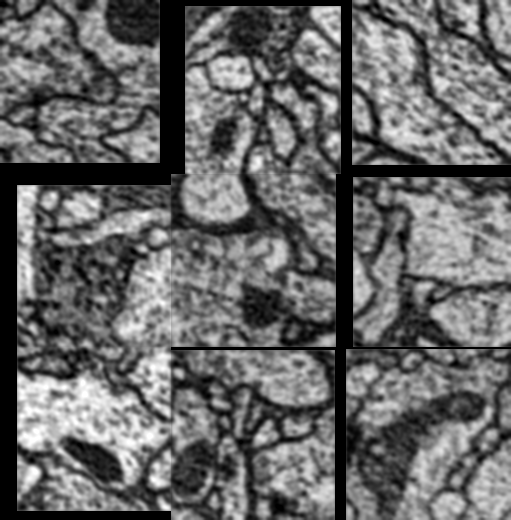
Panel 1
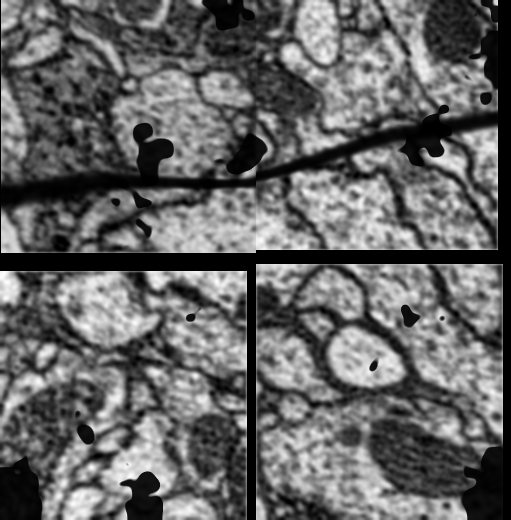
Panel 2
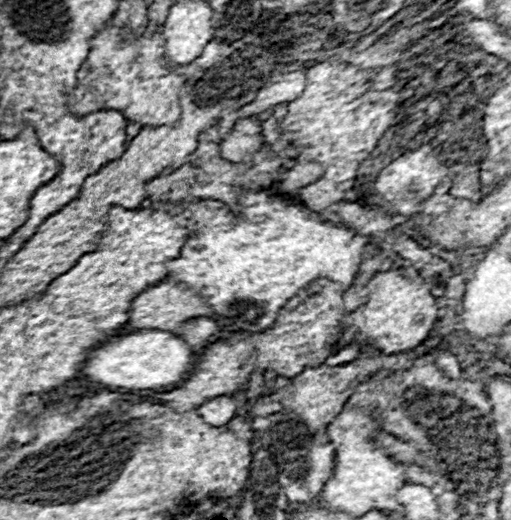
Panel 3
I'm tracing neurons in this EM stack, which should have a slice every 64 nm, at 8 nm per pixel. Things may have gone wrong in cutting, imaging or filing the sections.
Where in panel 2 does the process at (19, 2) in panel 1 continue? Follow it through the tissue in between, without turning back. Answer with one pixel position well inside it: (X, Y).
(369, 14)

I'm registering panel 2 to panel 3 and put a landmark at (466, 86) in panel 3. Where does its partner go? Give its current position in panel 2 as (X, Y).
(49, 105)

